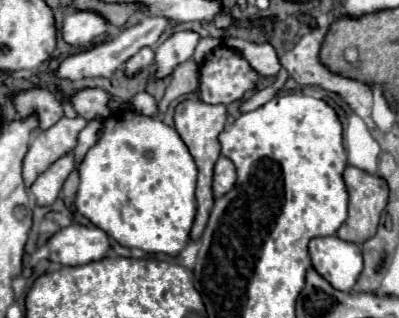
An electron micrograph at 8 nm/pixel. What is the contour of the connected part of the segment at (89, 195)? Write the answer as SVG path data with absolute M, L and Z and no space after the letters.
M134 110L110 114L102 124L102 136L86 152L80 162L80 186L76 194L76 210L94 226L102 228L120 246L138 248L150 254L176 256L186 244L196 216L196 164L174 128L160 118L140 116Z

